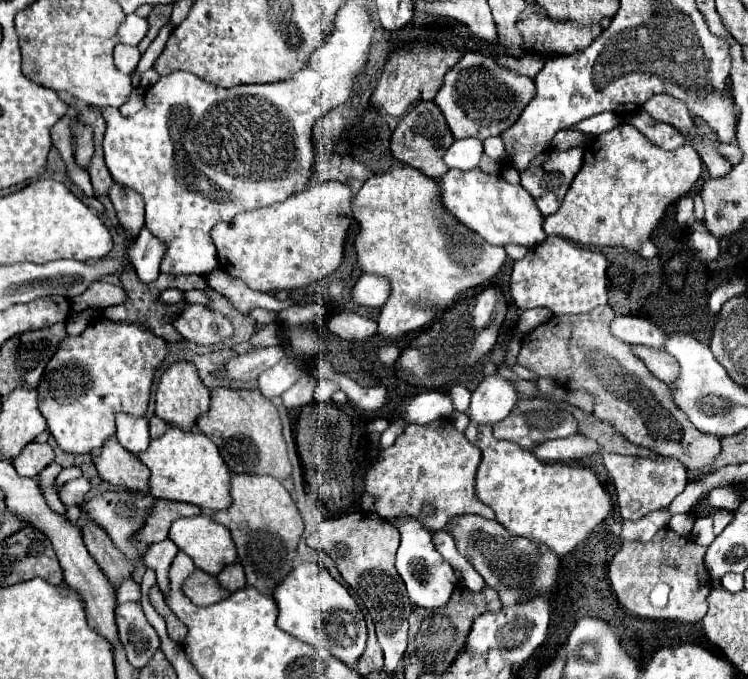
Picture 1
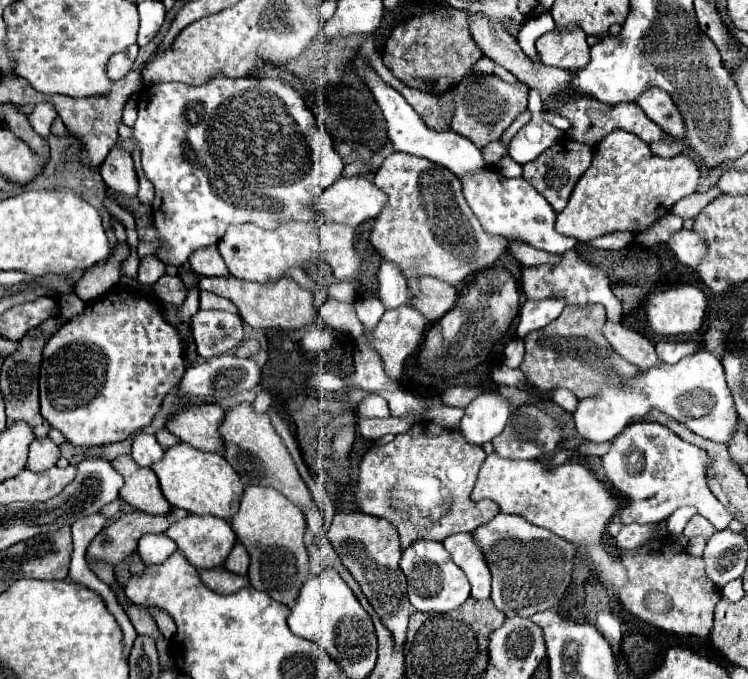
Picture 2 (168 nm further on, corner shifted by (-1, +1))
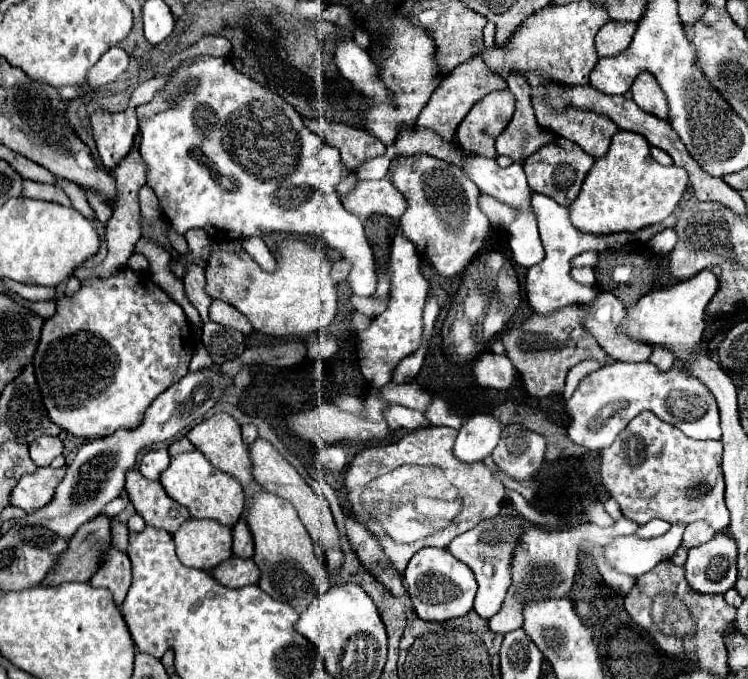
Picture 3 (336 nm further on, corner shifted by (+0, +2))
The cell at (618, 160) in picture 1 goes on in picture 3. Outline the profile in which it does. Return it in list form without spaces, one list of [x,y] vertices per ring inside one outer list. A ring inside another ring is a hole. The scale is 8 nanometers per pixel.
[[[619,130],[609,152],[595,160],[577,200],[571,204],[571,222],[589,234],[635,232],[663,222],[677,208],[687,190],[687,172],[679,166],[661,166],[649,154],[649,142],[637,132]]]

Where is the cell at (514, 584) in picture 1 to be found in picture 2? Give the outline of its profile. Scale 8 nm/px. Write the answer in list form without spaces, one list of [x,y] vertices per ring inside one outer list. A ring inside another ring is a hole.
[[[498,513],[492,521],[474,529],[472,537],[474,537],[474,543],[478,545],[478,549],[482,549],[482,555],[492,573],[492,601],[506,617],[514,617],[514,615],[532,617],[534,613],[546,611],[562,599],[562,595],[572,579],[572,559],[574,559],[574,551],[576,551],[574,545],[570,545],[568,541],[562,541],[558,535],[554,535],[548,529],[530,525],[522,517],[506,515],[506,513]]]

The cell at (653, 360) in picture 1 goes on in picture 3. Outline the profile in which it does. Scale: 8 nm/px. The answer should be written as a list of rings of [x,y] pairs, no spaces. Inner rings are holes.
[[[599,290],[595,298],[587,304],[589,312],[583,320],[583,326],[599,342],[599,346],[609,354],[609,358],[619,362],[645,362],[651,356],[647,344],[637,344],[623,336],[617,326],[625,318],[625,306],[605,290]]]

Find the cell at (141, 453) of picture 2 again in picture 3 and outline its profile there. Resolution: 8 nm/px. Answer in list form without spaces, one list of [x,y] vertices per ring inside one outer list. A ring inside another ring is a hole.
[[[151,450],[141,458],[139,472],[149,480],[159,480],[161,472],[169,466],[169,460],[171,458],[169,458],[167,450]]]

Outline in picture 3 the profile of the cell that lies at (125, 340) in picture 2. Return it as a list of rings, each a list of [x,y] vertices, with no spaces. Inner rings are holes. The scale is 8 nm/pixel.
[[[121,268],[121,272],[115,272],[115,276],[109,276],[109,280],[85,280],[85,284],[81,284],[81,288],[73,296],[63,296],[61,300],[57,300],[57,312],[45,320],[41,340],[35,352],[33,368],[35,368],[37,384],[43,396],[43,404],[49,412],[49,418],[73,436],[99,438],[99,436],[109,436],[111,432],[119,428],[135,428],[141,422],[149,404],[161,392],[165,392],[169,384],[175,384],[177,380],[181,380],[181,376],[185,376],[185,372],[189,372],[189,360],[193,352],[195,352],[195,334],[191,330],[191,324],[187,322],[183,308],[151,280],[149,272],[135,272],[131,268]]]

